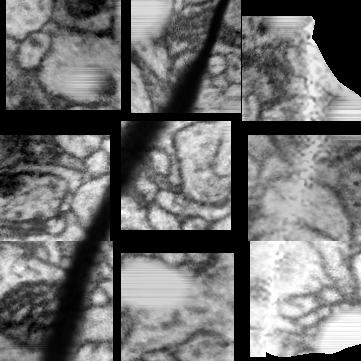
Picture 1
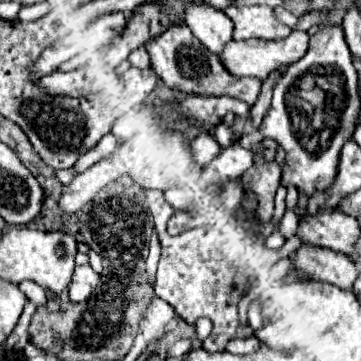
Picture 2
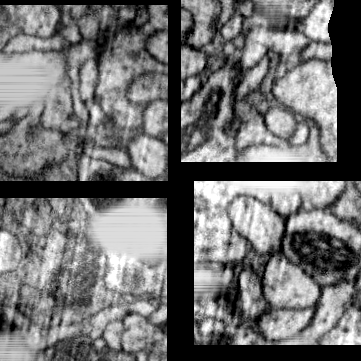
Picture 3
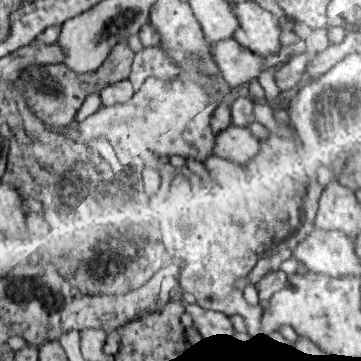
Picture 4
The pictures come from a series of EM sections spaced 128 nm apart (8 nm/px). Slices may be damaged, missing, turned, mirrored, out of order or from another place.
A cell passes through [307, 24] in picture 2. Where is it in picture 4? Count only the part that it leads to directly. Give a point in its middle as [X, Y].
[317, 40]

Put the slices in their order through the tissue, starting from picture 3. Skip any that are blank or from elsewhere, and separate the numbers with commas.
3, 4, 2, 1

